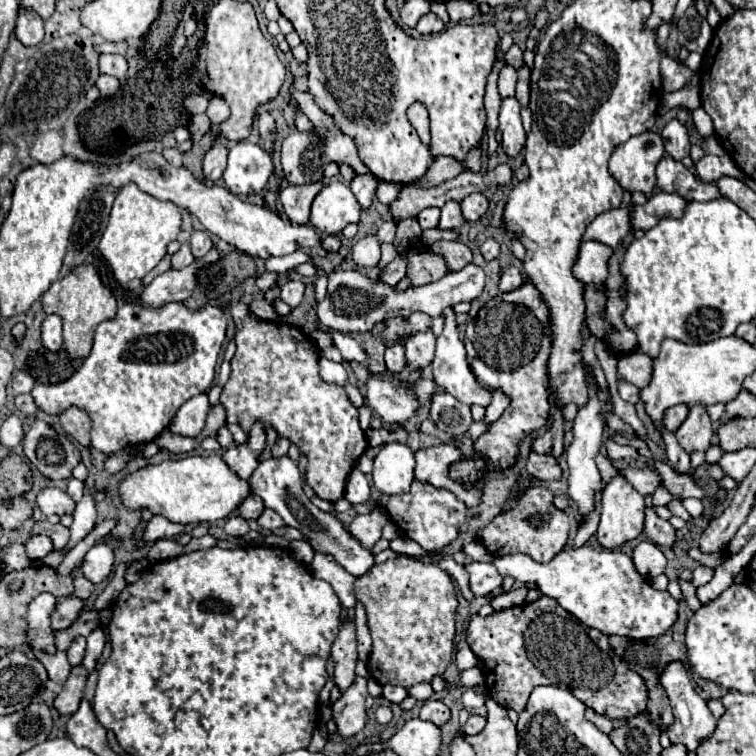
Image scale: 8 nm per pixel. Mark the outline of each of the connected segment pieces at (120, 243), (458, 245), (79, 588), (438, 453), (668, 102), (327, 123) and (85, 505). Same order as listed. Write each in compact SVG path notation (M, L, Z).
M127 184L119 190L107 228L99 242L99 252L107 260L115 280L125 286L129 280L143 278L149 270L157 266L157 262L167 254L165 246L173 242L181 228L181 212L173 202L157 200L145 192L141 192L135 184Z
M439 240L435 244L431 244L431 250L445 256L449 270L461 270L463 266L467 266L473 260L473 254L469 250L469 246L465 246L463 242L447 242L447 240Z
M77 574L75 576L75 596L77 598L81 598L81 600L87 600L91 594L93 594L93 590L95 590L95 584L93 582L89 582L83 574Z
M447 444L421 448L421 450L415 452L415 460L417 460L415 476L423 484L431 484L435 488L443 488L443 490L453 492L459 500L463 500L467 504L467 508L473 508L473 506L477 506L481 502L483 480L477 482L475 488L467 490L459 482L453 482L449 478L449 466L453 462L461 460L461 458L465 458L465 456L457 448L447 446Z
M687 84L687 86L683 86L683 88L677 90L677 92L665 94L665 96L661 98L661 104L659 104L659 114L665 114L667 110L671 110L671 108L675 108L675 106L687 106L689 110L699 108L699 106L701 106L699 86Z
M293 90L293 92L297 94L297 100L295 100L295 102L299 102L299 106L301 106L303 112L307 114L307 118L313 122L315 130L313 130L313 132L297 132L297 134L291 134L291 136L287 136L287 138L283 140L283 146L281 146L281 168L283 168L283 176L285 176L285 180L287 180L289 184L293 184L293 186L301 186L301 184L317 182L317 180L323 178L323 168L325 168L329 162L341 162L341 164L347 164L347 166L353 168L355 174L371 174L369 168L359 160L359 154L357 154L357 146L355 146L355 142L353 142L349 136L341 134L341 130L337 130L333 118L329 118L329 114L325 114L325 112L313 102L313 98L309 98L309 92L297 92L297 90Z
M85 488L85 496L83 500L77 504L75 512L73 512L73 524L71 524L71 538L67 542L65 548L61 548L63 554L67 554L79 540L83 540L95 526L95 518L97 518L97 510L95 510L95 502L93 502L93 496L91 492Z

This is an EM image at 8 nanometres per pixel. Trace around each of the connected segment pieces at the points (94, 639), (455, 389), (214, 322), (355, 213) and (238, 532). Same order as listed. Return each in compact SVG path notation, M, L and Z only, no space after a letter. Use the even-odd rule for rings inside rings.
M95 628L95 630L87 636L87 652L85 652L85 658L83 658L83 662L81 662L89 672L97 666L97 660L101 658L103 648L105 648L105 634L103 634L101 628Z
M447 308L443 312L443 316L445 316L445 328L443 328L443 334L437 338L435 358L431 362L433 380L437 386L441 386L445 392L449 392L451 396L455 396L459 402L463 402L467 406L473 406L473 404L487 406L491 402L491 394L477 384L477 380L473 378L473 372L469 370L469 364L465 358L465 346L463 346L463 340L459 338L459 330L455 324L455 312L451 308Z
M137 302L123 304L113 320L97 326L93 336L93 350L83 362L83 366L61 384L37 384L33 388L33 398L37 406L47 414L61 414L69 406L85 410L93 422L91 448L113 454L127 446L141 442L153 442L163 430L169 428L175 412L191 396L207 392L215 378L215 364L225 340L227 316L217 306L203 306L199 310L189 310L185 304L171 302L163 308L145 308Z
M333 180L321 188L311 206L311 224L321 234L339 234L347 224L359 222L361 208L345 182Z
M233 516L233 518L229 518L229 520L225 522L223 530L225 530L225 534L229 534L229 536L245 536L245 534L249 532L249 524L247 524L247 520L241 518L241 516Z

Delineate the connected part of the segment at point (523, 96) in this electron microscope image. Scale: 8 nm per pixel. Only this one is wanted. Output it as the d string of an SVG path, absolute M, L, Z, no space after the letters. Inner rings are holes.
M523 66L519 70L519 80L517 80L517 94L515 98L521 102L521 108L529 106L529 68Z

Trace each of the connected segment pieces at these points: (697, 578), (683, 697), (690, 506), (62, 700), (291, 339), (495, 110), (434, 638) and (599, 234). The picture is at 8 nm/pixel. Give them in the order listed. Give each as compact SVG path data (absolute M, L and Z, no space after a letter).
M699 565L692 573L692 582L696 588L705 585L711 580L714 574L714 569L704 565Z
M681 662L667 664L663 668L663 672L659 674L659 682L665 688L665 694L669 698L673 714L675 714L675 724L667 730L667 736L671 738L673 744L683 744L689 752L695 752L701 746L701 742L715 732L717 718L707 708L707 702L695 692L695 688L691 684L691 678L689 678L689 674L687 674L687 670Z
M683 498L681 504L685 506L685 510L691 514L691 518L699 518L703 512L703 502L697 498Z
M73 666L71 674L67 678L67 682L63 684L63 690L57 694L53 706L57 708L59 714L73 714L77 712L77 706L83 698L83 690L85 690L85 682L87 682L89 672L83 666Z
M242 302L230 304L231 316L235 322L235 356L231 360L231 376L221 392L221 406L227 412L227 424L237 424L249 434L255 422L261 422L265 430L275 430L279 438L287 438L307 458L307 484L315 494L327 502L343 498L345 482L349 472L355 468L359 456L367 450L365 432L359 426L359 412L351 404L345 388L337 384L325 384L319 376L319 348L299 328L283 322L265 322L249 314L249 308Z
M497 59L494 63L491 73L487 79L487 85L484 95L484 105L486 110L486 129L488 134L488 155L497 150L498 143L495 139L495 132L499 126L498 115L501 108L502 99L498 93L497 80L500 70L505 66L506 62Z
M401 556L401 558L387 560L383 564L375 564L369 574L357 578L355 596L365 606L367 612L367 626L373 638L369 672L379 684L415 686L419 682L431 682L433 676L443 674L447 670L453 652L457 594L451 576L439 570L435 562L423 562L423 560Z
M633 194L627 208L615 208L599 214L589 226L583 240L597 240L611 248L619 248L631 236L631 212L635 206L645 204L645 194Z

